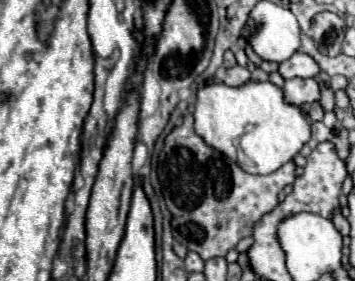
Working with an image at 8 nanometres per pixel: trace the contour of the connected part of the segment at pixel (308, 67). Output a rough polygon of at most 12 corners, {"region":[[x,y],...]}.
{"region":[[296,52],[280,64],[282,78],[312,78],[320,72],[312,56]]}

